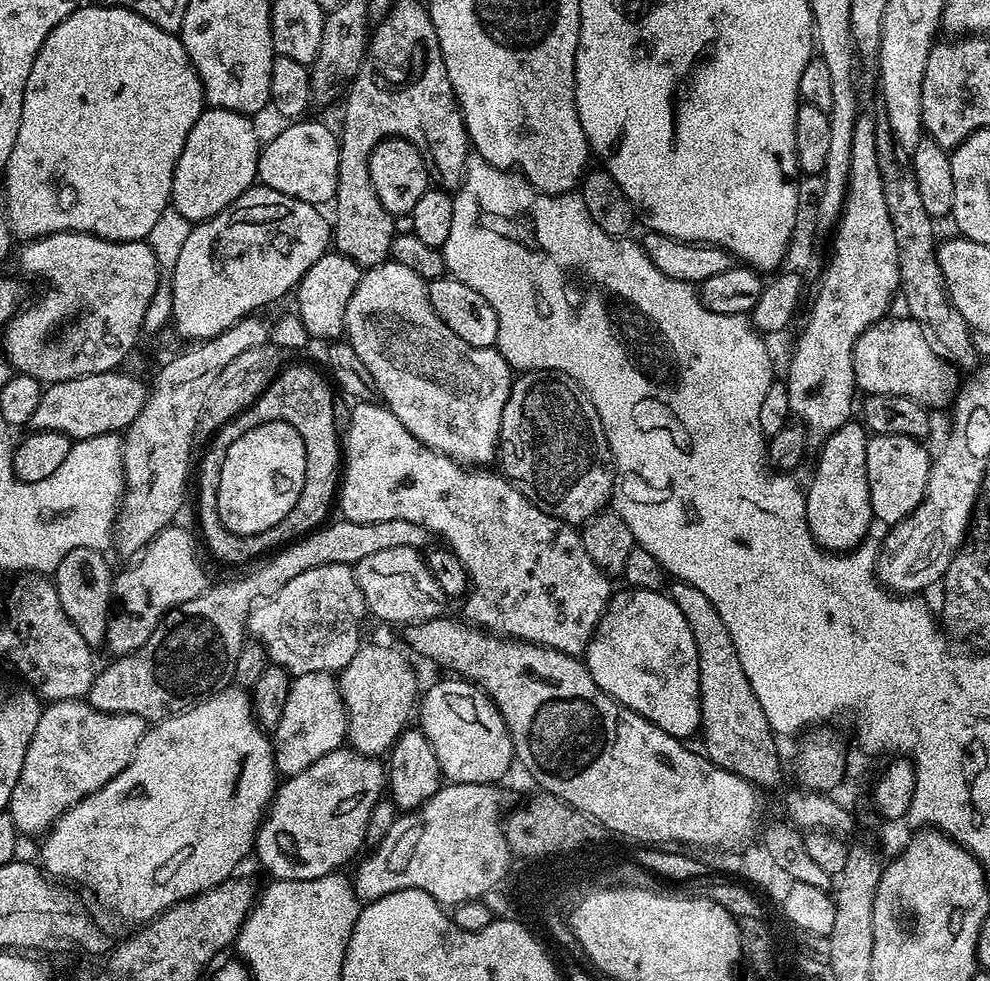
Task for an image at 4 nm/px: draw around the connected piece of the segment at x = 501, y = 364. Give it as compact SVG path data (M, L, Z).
M391 262L380 264L377 268L367 269L361 275L360 284L354 290L354 294L350 294L350 302L344 311L344 323L347 343L354 346L354 354L358 354L358 358L362 358L366 370L370 370L370 378L374 382L379 399L384 407L395 414L398 422L402 422L402 426L406 426L406 430L410 430L410 434L414 434L414 438L418 438L418 442L422 442L427 448L433 448L436 452L441 452L443 456L449 456L461 466L488 466L491 465L488 464L491 460L493 463L497 459L500 443L500 419L502 410L506 406L506 398L510 398L514 370L508 365L506 358L502 358L499 348L470 346L470 342L462 342L462 338L458 338L458 334L454 334L454 330L450 330L450 326L446 326L446 322L442 322L442 318L438 318L438 314L434 314L434 306L430 306L426 281L418 274L414 274L414 270Z

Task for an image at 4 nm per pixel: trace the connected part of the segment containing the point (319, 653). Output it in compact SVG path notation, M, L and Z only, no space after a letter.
M323 564L314 566L314 570L306 570L306 574L298 574L298 578L290 578L290 582L286 582L278 594L257 604L248 615L247 635L263 646L271 663L286 669L293 677L315 672L336 674L360 649L360 627L364 624L364 616L365 602L353 569L346 564Z

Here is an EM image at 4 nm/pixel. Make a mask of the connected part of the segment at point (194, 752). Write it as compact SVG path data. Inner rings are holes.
M229 686L223 688L221 692L215 692L209 700L204 700L201 704L195 704L193 708L188 708L184 712L180 712L176 716L167 716L166 719L159 721L155 726L149 727L144 733L142 742L138 746L138 750L134 754L134 758L130 762L130 766L126 766L126 770L122 770L117 774L117 776L110 782L106 782L106 786L102 786L94 794L90 794L86 799L80 800L73 808L67 808L67 810L62 813L62 815L57 818L55 824L48 829L46 835L43 837L44 845L40 848L40 860L39 863L42 865L43 871L47 873L49 877L55 878L60 882L67 882L72 886L81 886L80 884L85 884L86 887L92 888L92 892L109 908L112 912L117 912L124 920L129 920L132 926L140 926L145 922L154 919L156 916L160 915L161 912L166 911L170 906L174 906L178 902L183 900L189 900L191 896L197 896L202 894L206 890L210 890L214 886L218 886L222 881L229 879L233 875L232 872L240 863L243 862L247 856L253 851L254 845L256 843L256 831L260 829L260 822L264 819L268 805L272 802L272 797L276 795L276 789L278 787L278 773L276 770L276 753L274 751L273 741L270 739L269 733L265 729L261 728L259 724L256 723L254 719L254 713L252 710L252 698L251 695L245 689L239 686Z

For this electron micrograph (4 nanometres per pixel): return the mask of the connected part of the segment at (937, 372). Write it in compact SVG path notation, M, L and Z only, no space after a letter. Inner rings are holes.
M894 316L870 325L858 338L852 351L857 389L864 394L905 396L929 410L951 405L958 391L957 369L934 347L924 325Z

